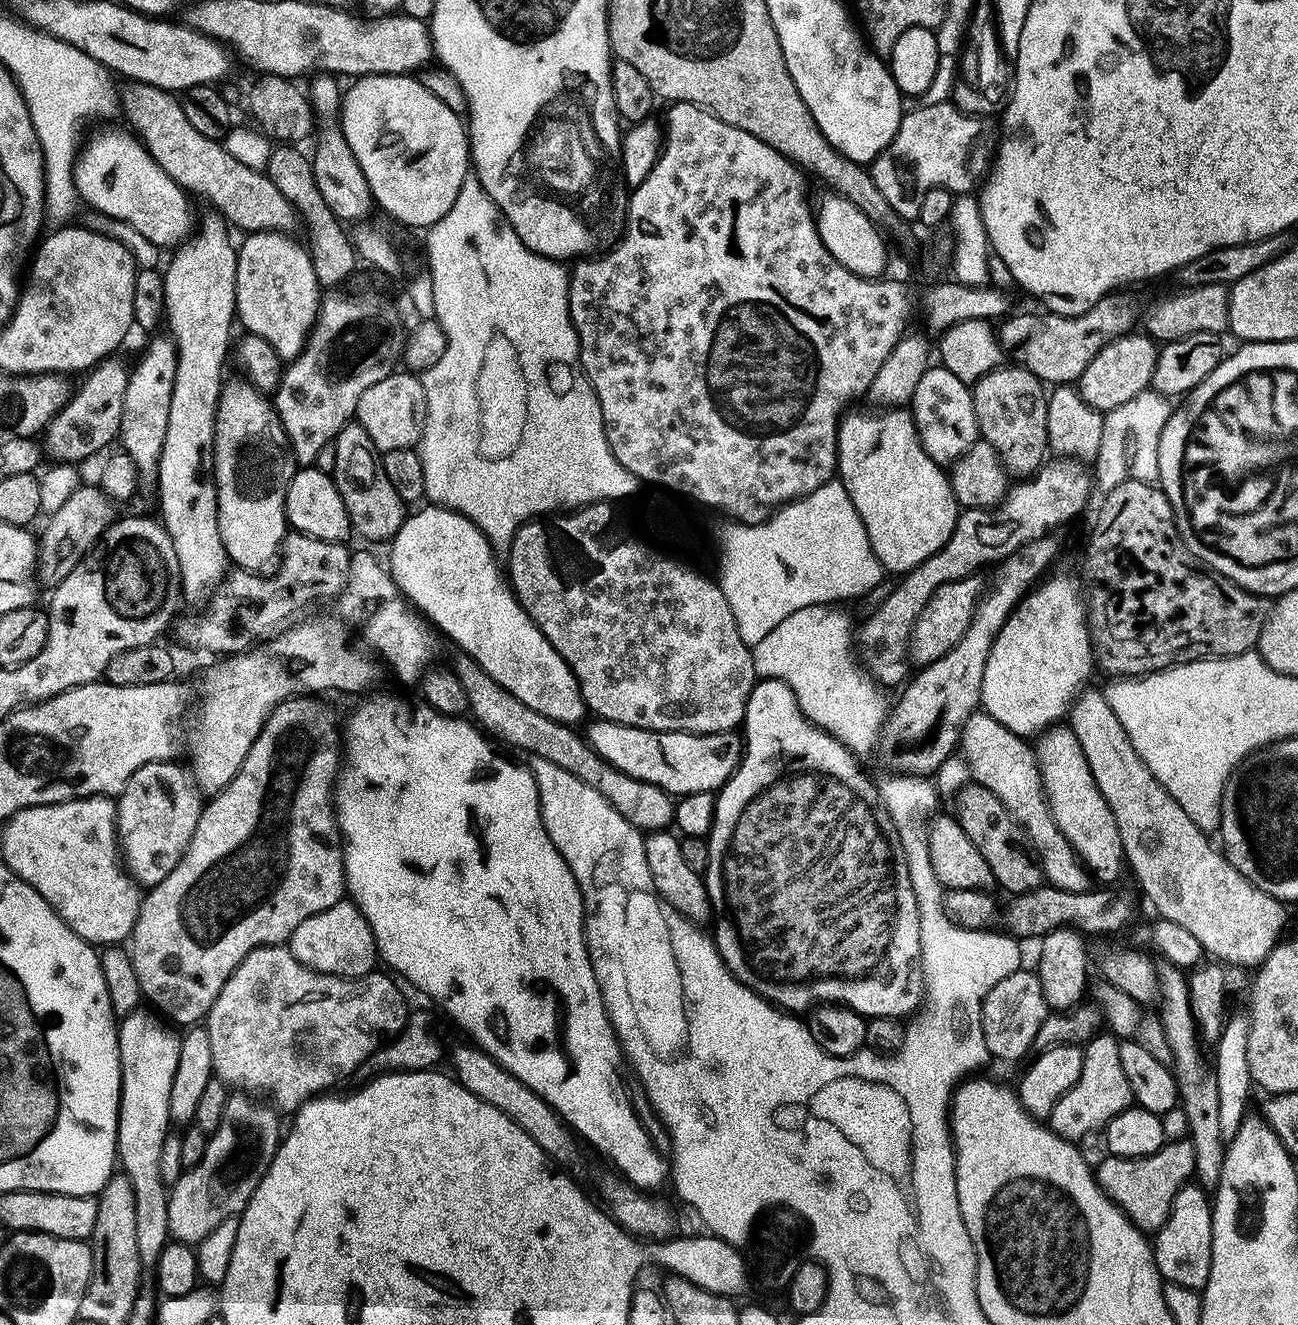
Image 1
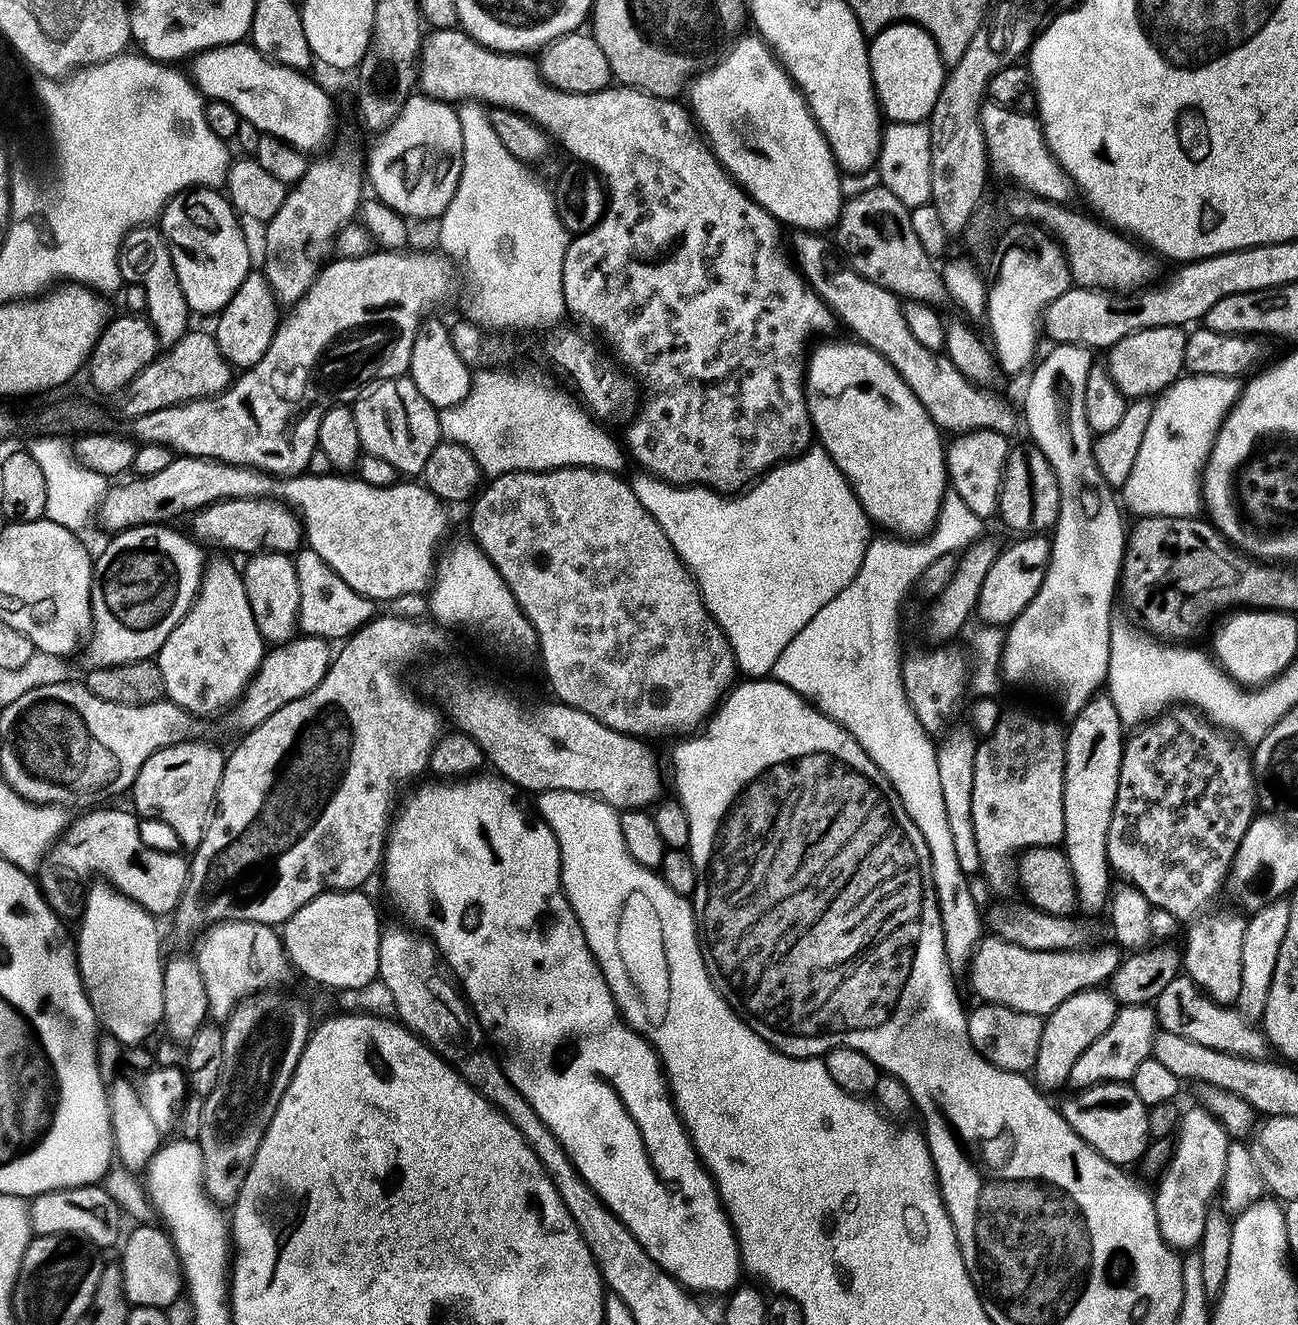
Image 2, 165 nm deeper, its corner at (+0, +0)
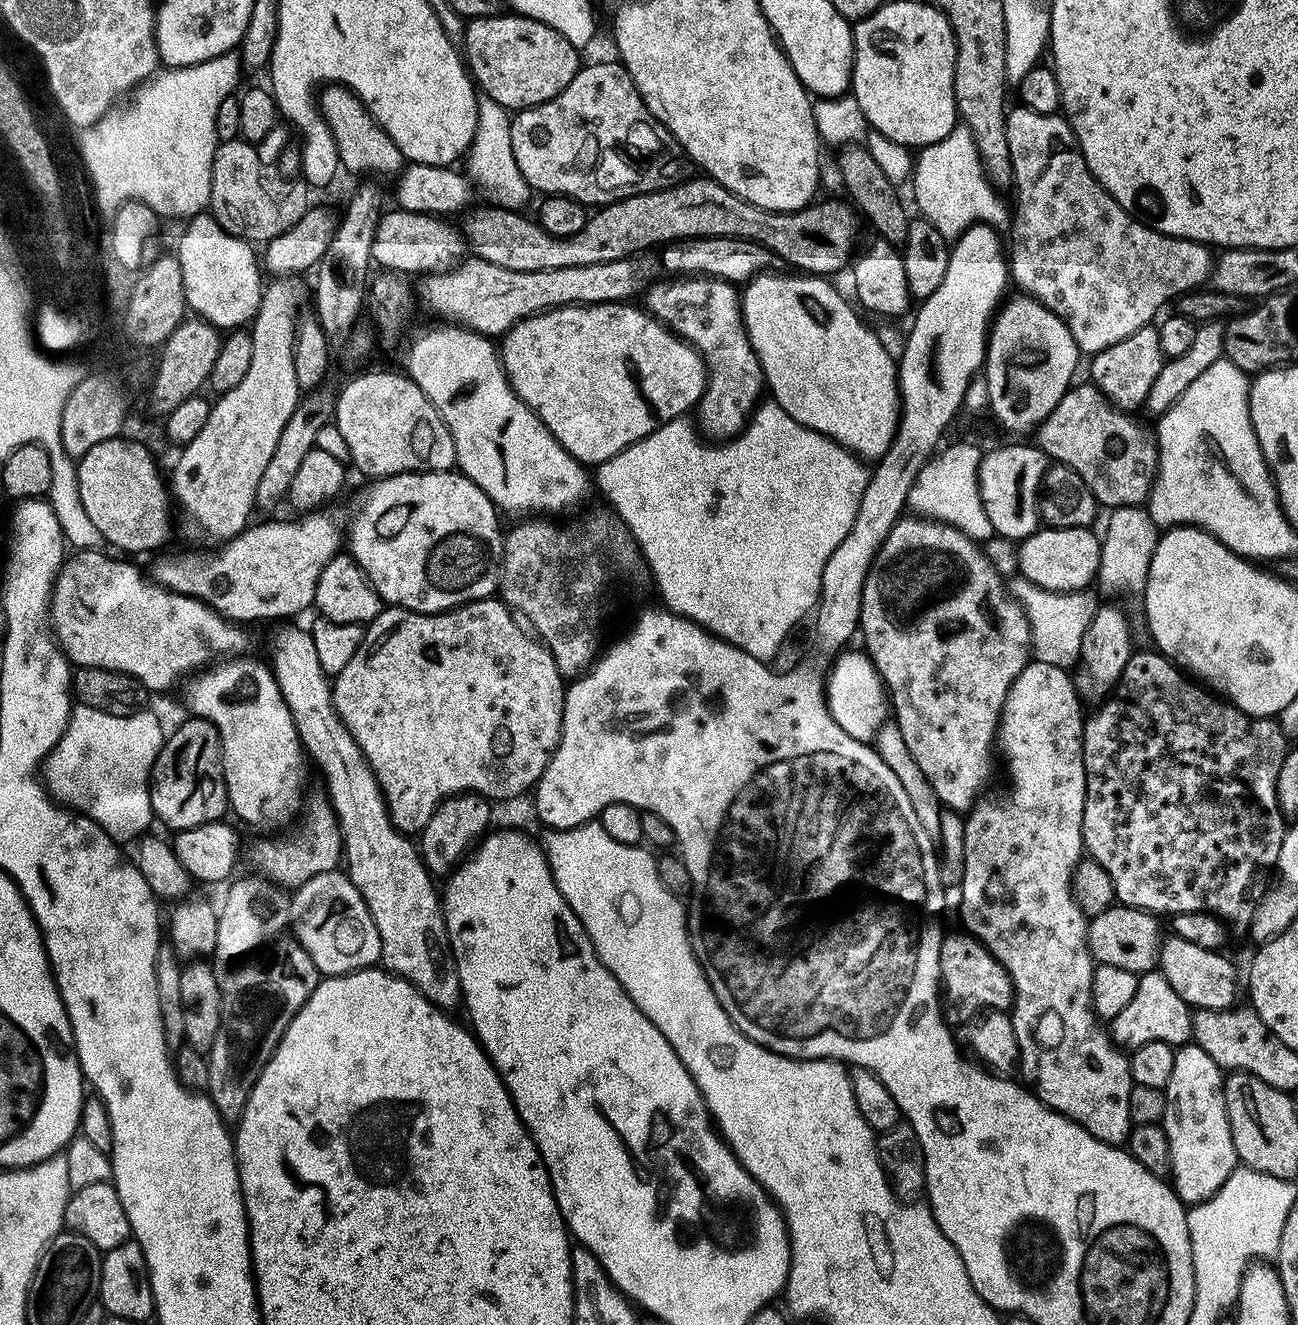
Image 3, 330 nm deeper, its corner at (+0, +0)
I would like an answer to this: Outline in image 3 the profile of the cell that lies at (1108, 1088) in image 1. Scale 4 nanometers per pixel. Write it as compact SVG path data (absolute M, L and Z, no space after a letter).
M1158 970L1143 973L1129 1005L1110 1021L1109 1035L1122 1050L1135 1050L1148 1042L1162 1041L1174 1048L1186 1044L1192 1035L1192 1010Z

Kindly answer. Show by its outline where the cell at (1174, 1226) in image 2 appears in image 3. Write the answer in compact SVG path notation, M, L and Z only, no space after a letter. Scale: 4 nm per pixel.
M1194 1042L1181 1045L1174 1054L1174 1066L1165 1087L1166 1114L1161 1127L1170 1146L1170 1178L1176 1195L1191 1206L1209 1200L1239 1165L1227 1120L1224 1072Z

